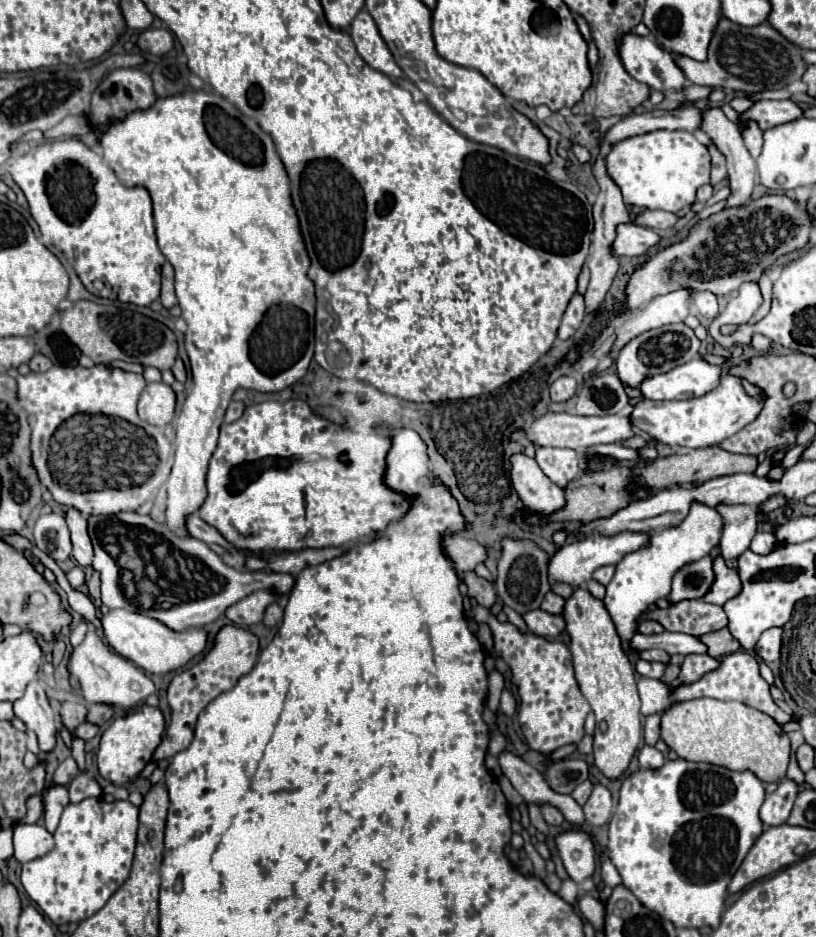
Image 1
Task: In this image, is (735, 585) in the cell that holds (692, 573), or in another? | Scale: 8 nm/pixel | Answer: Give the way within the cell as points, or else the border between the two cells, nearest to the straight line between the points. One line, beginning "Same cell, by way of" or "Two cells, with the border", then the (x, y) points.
Two cells, with the border (703, 599), (706, 596), (706, 593), (709, 593), (710, 585), (713, 585), (714, 582), (713, 562), (718, 557), (722, 557)

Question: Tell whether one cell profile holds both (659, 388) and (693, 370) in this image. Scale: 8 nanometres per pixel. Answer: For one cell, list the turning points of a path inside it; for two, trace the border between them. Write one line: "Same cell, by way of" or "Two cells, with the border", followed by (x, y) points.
Same cell, by way of (675, 375)

